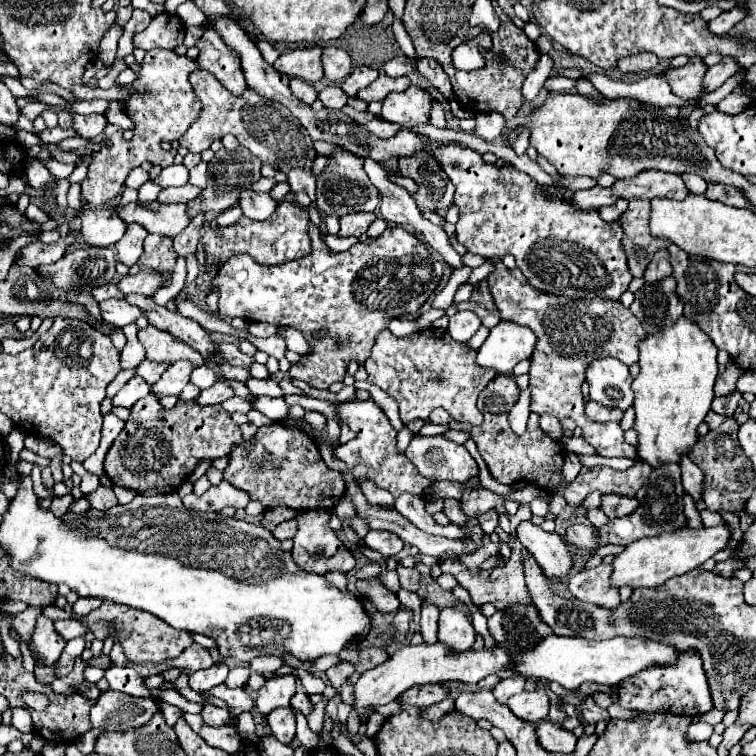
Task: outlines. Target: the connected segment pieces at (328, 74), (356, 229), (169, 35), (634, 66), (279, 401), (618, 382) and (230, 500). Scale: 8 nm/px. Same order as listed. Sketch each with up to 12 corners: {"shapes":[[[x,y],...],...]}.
{"shapes":[[[323,48],[325,78],[341,82],[351,74],[349,52]],[[371,212],[339,218],[339,236],[361,236],[377,218]],[[157,14],[133,36],[143,50],[173,50],[185,28],[175,14]],[[635,54],[617,60],[621,72],[655,70],[655,54]],[[257,396],[251,406],[271,420],[287,418],[283,398]],[[617,358],[587,368],[591,400],[631,408],[633,376]],[[225,480],[203,496],[183,498],[187,510],[219,512],[225,506],[245,508],[249,494]]]}

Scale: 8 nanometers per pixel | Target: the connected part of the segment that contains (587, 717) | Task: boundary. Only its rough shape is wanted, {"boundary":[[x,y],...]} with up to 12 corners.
{"boundary":[[591,696],[581,704],[581,716],[589,724],[611,722],[609,712],[599,708]]}

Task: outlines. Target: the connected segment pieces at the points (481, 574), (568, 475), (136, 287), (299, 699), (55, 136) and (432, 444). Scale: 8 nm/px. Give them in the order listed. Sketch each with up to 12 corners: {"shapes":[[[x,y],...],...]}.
{"shapes":[[[515,530],[511,558],[495,570],[469,570],[461,562],[441,562],[477,606],[507,608],[527,604],[523,554]],[[565,454],[563,480],[571,482],[581,470],[579,456]],[[141,270],[123,276],[117,288],[127,294],[153,296],[165,274]],[[297,692],[291,698],[295,712],[309,716],[313,702],[305,692]],[[47,128],[39,132],[39,140],[59,144],[61,140],[75,136],[75,130]],[[413,436],[405,456],[421,476],[467,484],[479,476],[465,446]]]}

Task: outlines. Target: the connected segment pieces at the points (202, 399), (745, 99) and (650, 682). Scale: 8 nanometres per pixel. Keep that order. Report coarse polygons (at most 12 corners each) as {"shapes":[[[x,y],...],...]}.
{"shapes":[[[217,382],[195,398],[201,406],[221,404],[235,396],[227,384]],[[731,93],[716,104],[717,111],[742,112],[752,99]],[[699,654],[619,684],[619,704],[647,714],[713,708]]]}

